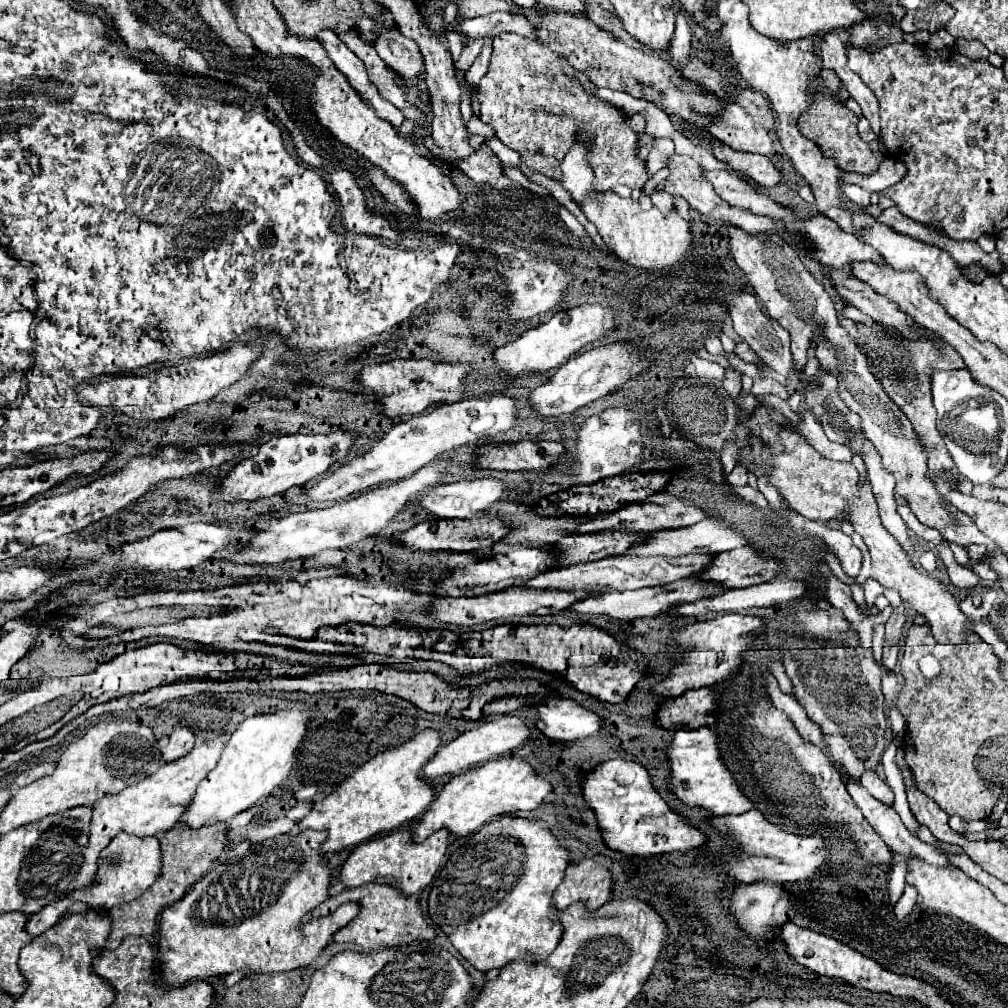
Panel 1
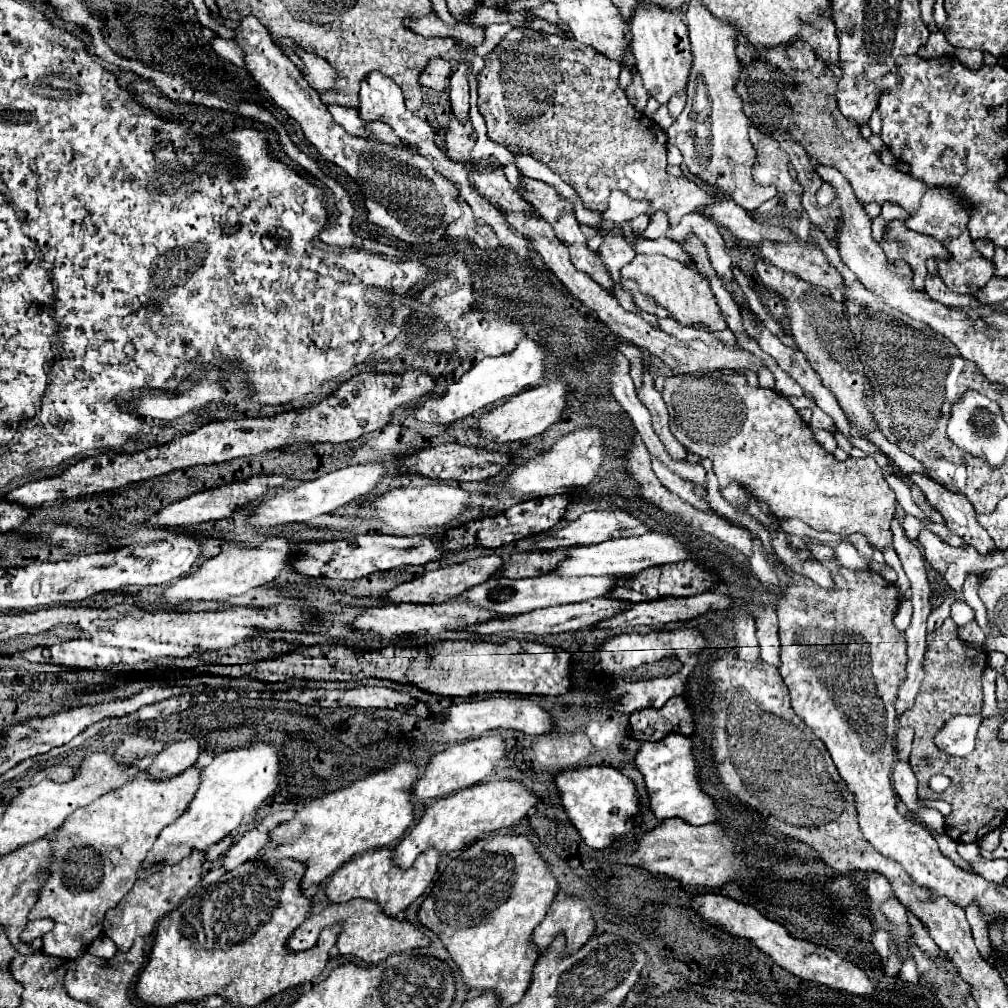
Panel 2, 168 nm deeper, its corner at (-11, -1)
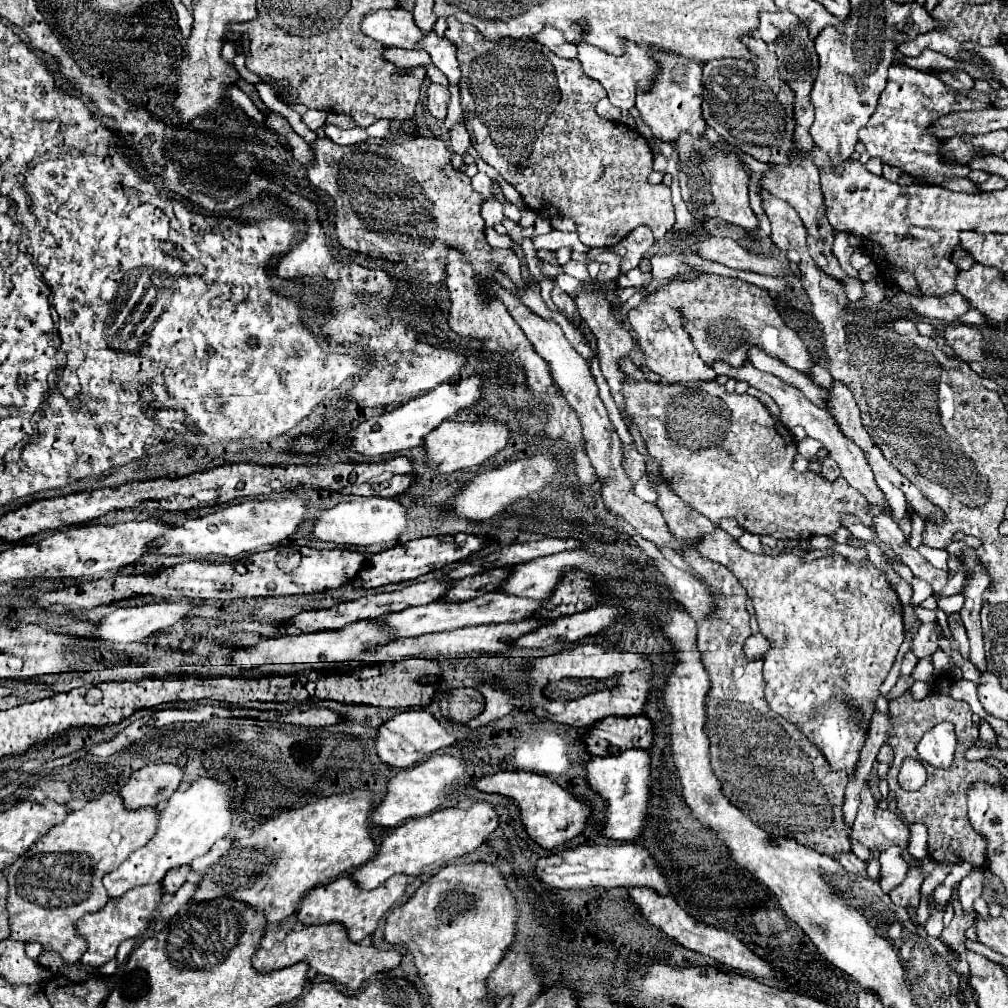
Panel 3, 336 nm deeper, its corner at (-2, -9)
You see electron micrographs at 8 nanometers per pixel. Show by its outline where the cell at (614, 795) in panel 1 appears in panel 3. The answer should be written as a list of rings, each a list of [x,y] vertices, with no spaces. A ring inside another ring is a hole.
[[[500,771],[494,775],[472,779],[470,787],[478,789],[482,793],[496,793],[496,795],[510,799],[514,803],[514,807],[518,807],[518,811],[520,811],[518,821],[526,829],[528,837],[534,843],[538,843],[542,849],[546,847],[548,851],[556,849],[556,847],[564,845],[566,841],[574,839],[576,835],[580,835],[584,831],[588,815],[590,815],[590,809],[568,789],[560,787],[558,783],[552,783],[548,777],[526,773],[526,771]]]

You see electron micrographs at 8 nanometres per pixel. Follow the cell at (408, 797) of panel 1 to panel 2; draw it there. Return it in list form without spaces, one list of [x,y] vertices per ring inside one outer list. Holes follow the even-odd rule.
[[[401,761],[389,769],[375,771],[345,789],[309,801],[291,821],[281,823],[271,831],[271,841],[257,853],[255,859],[281,861],[285,857],[293,857],[303,861],[307,871],[303,875],[301,889],[309,889],[313,883],[321,883],[333,875],[351,857],[371,849],[393,847],[415,823],[411,793],[417,777],[419,767],[415,763]]]

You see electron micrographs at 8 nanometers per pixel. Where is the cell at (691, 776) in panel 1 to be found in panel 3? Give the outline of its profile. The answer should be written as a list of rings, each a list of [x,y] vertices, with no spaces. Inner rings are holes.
[[[624,751],[612,757],[592,757],[586,765],[586,781],[590,789],[604,799],[604,817],[600,819],[600,833],[606,839],[636,839],[646,825],[646,809],[650,801],[650,755],[648,751]]]

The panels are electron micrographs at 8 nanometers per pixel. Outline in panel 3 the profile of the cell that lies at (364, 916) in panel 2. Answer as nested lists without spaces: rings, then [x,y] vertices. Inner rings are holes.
[[[312,925],[312,927],[302,927],[298,931],[290,931],[280,943],[276,943],[268,951],[258,951],[258,955],[254,953],[252,967],[258,973],[270,973],[300,961],[308,961],[308,965],[314,967],[320,975],[326,975],[342,983],[348,989],[360,989],[362,983],[374,973],[382,973],[398,967],[400,959],[402,955],[398,951],[378,951],[374,947],[364,947],[364,945],[346,941],[346,935],[342,933],[342,929],[338,929],[338,925]]]

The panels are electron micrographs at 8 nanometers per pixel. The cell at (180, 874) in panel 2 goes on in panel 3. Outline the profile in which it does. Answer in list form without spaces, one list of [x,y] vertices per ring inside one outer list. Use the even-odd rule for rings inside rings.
[[[138,885],[138,887],[130,889],[122,897],[122,901],[108,903],[98,913],[80,917],[78,923],[76,923],[76,933],[88,943],[88,949],[80,957],[80,963],[90,965],[90,967],[100,967],[106,961],[110,961],[116,955],[120,941],[124,941],[128,937],[138,937],[138,935],[144,933],[148,921],[154,915],[154,909],[160,901],[162,901],[162,887],[160,885]]]

